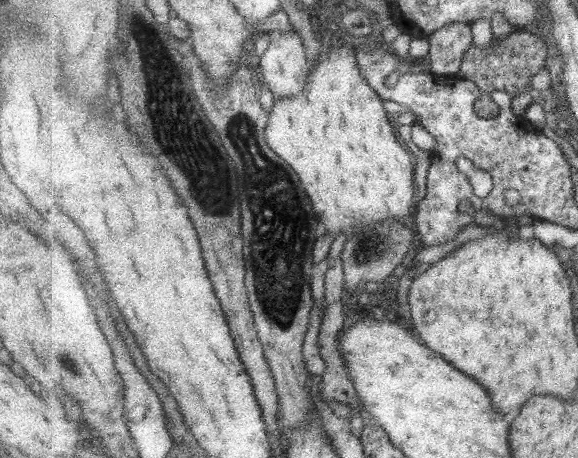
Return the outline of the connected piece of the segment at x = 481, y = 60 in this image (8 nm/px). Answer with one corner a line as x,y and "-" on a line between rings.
517,30
505,36
498,43
482,48
471,46
464,55
463,63
457,73
459,78
475,83
483,92
489,95
495,91
505,91
511,97
517,97
532,86
533,77
542,72
547,63
547,43
539,33
528,30

